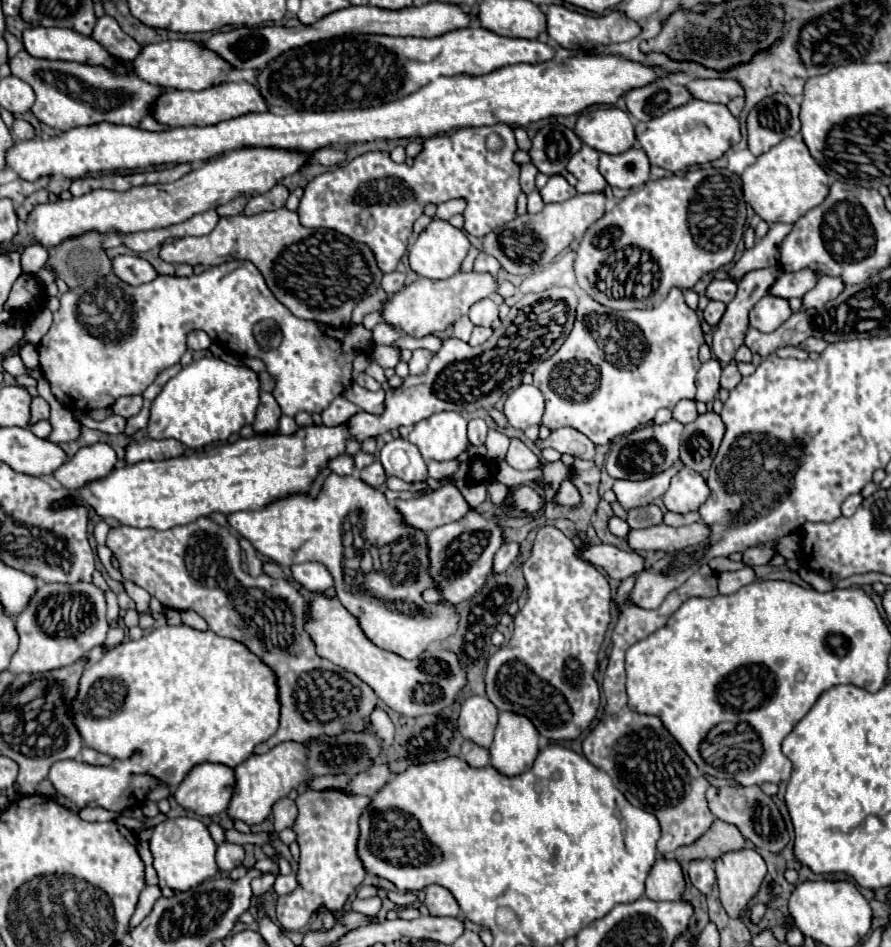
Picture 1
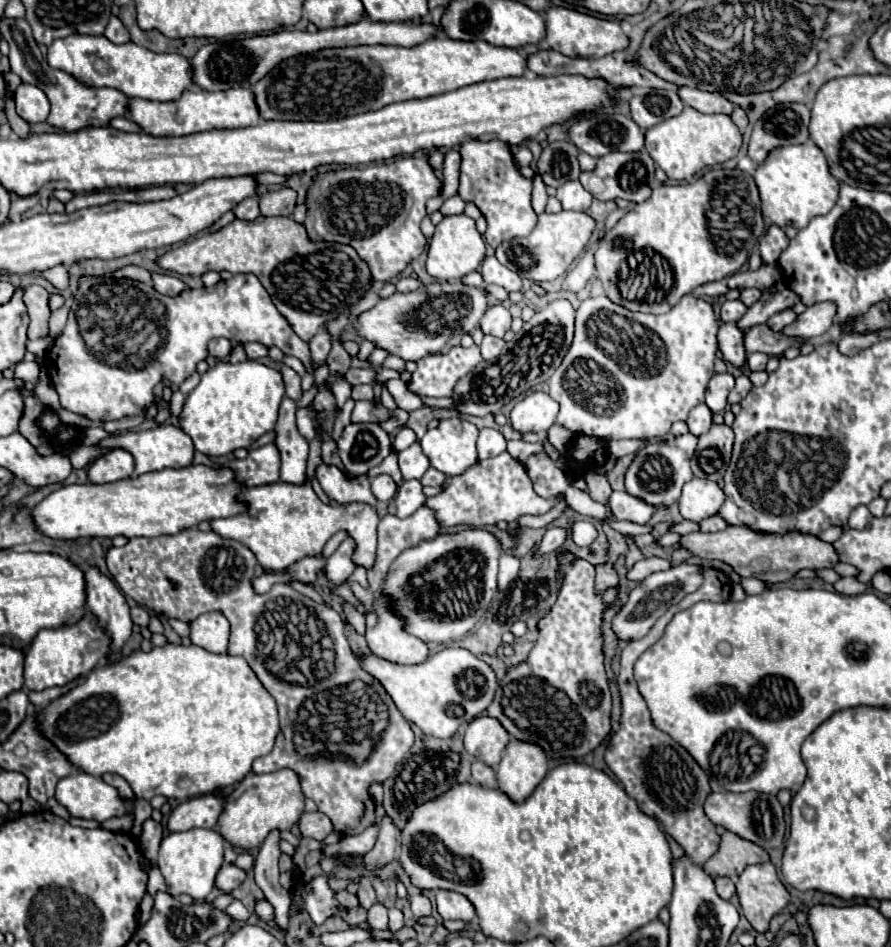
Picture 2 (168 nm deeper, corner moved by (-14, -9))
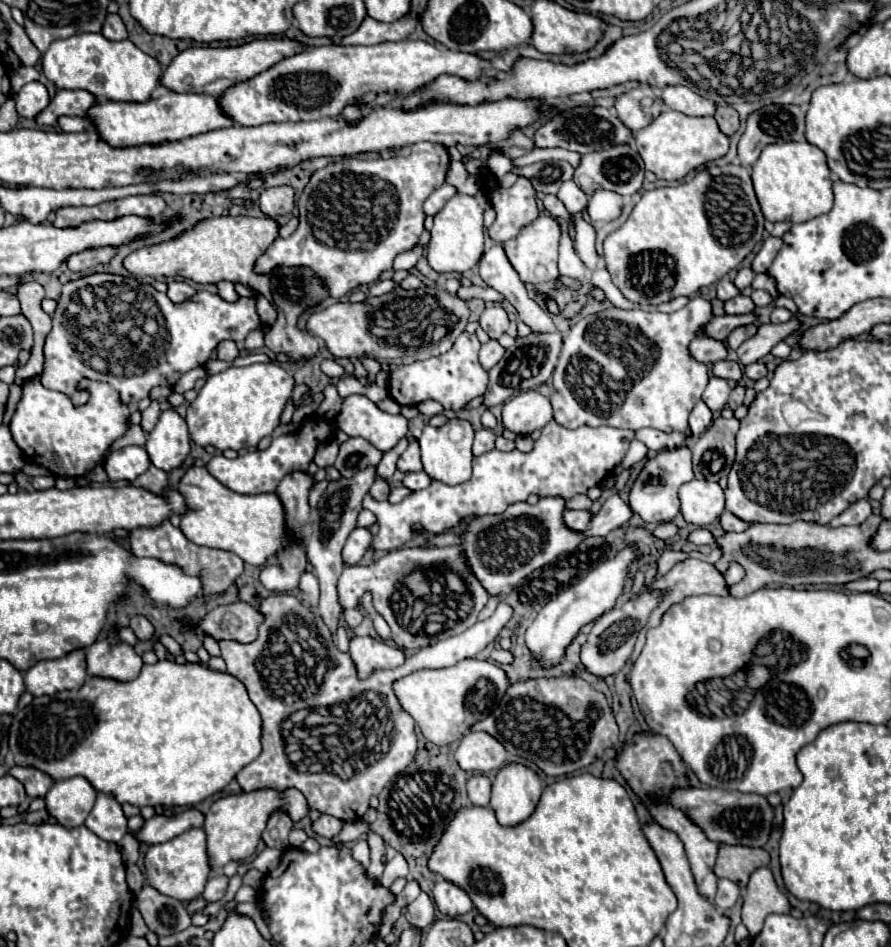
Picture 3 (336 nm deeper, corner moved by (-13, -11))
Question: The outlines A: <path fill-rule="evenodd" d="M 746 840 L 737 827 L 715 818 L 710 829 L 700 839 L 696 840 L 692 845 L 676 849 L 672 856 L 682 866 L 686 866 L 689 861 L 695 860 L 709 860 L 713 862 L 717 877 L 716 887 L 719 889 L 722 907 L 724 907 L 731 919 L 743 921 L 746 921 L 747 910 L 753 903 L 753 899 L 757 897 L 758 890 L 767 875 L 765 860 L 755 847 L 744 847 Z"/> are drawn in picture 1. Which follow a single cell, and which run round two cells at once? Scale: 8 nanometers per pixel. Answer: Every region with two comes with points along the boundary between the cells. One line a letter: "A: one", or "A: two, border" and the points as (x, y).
A: two, border (745, 848), (721, 854), (713, 862)

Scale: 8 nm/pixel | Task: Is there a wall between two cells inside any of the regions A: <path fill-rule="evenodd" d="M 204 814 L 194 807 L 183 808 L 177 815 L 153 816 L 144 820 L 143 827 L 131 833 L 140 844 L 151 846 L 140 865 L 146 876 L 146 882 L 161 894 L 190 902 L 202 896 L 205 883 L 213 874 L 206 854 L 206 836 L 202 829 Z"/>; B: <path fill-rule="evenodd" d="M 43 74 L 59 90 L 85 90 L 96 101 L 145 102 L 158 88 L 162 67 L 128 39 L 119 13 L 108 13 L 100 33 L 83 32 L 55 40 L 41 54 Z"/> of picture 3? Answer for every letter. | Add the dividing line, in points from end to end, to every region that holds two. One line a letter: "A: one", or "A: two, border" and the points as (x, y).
A: two, border (201, 827), (189, 827), (181, 833), (165, 841), (154, 843), (151, 846)
B: two, border (100, 33), (108, 39), (127, 39)

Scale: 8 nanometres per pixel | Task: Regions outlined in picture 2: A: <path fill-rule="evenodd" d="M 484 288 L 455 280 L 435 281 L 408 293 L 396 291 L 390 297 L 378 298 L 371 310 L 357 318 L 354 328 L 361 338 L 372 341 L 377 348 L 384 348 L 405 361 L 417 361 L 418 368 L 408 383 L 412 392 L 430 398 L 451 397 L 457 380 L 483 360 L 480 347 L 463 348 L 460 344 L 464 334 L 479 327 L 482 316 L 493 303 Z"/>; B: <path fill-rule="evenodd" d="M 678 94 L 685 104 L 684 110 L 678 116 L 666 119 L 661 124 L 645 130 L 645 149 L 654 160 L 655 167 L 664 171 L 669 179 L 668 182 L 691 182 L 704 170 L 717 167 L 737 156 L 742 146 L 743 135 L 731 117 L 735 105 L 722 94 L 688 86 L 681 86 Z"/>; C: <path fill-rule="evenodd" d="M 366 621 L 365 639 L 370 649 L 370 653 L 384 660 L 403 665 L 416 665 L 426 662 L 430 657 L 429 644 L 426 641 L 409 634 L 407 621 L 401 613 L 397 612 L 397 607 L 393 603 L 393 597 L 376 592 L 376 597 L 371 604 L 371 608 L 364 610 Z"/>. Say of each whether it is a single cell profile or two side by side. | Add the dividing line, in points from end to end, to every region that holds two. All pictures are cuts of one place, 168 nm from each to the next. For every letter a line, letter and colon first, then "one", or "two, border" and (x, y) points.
A: two, border (459, 345), (454, 345), (444, 353), (424, 355), (417, 361)
B: two, border (685, 105), (690, 105), (703, 113), (720, 112), (730, 115)
C: one

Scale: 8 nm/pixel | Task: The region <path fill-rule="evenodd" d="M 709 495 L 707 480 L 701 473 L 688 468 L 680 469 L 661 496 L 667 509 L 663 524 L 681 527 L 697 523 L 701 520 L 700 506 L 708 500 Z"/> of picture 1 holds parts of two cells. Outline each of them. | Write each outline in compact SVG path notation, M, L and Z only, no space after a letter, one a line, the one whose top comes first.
M683 468L672 477L661 500L667 511L686 514L699 512L700 506L708 500L709 495L706 478L693 469Z
M667 511L664 514L663 524L670 525L672 527L681 527L684 525L691 525L691 523L697 523L697 521L700 521L700 520L701 520L701 517L699 515L699 512L681 514L681 513L673 513L673 512Z

